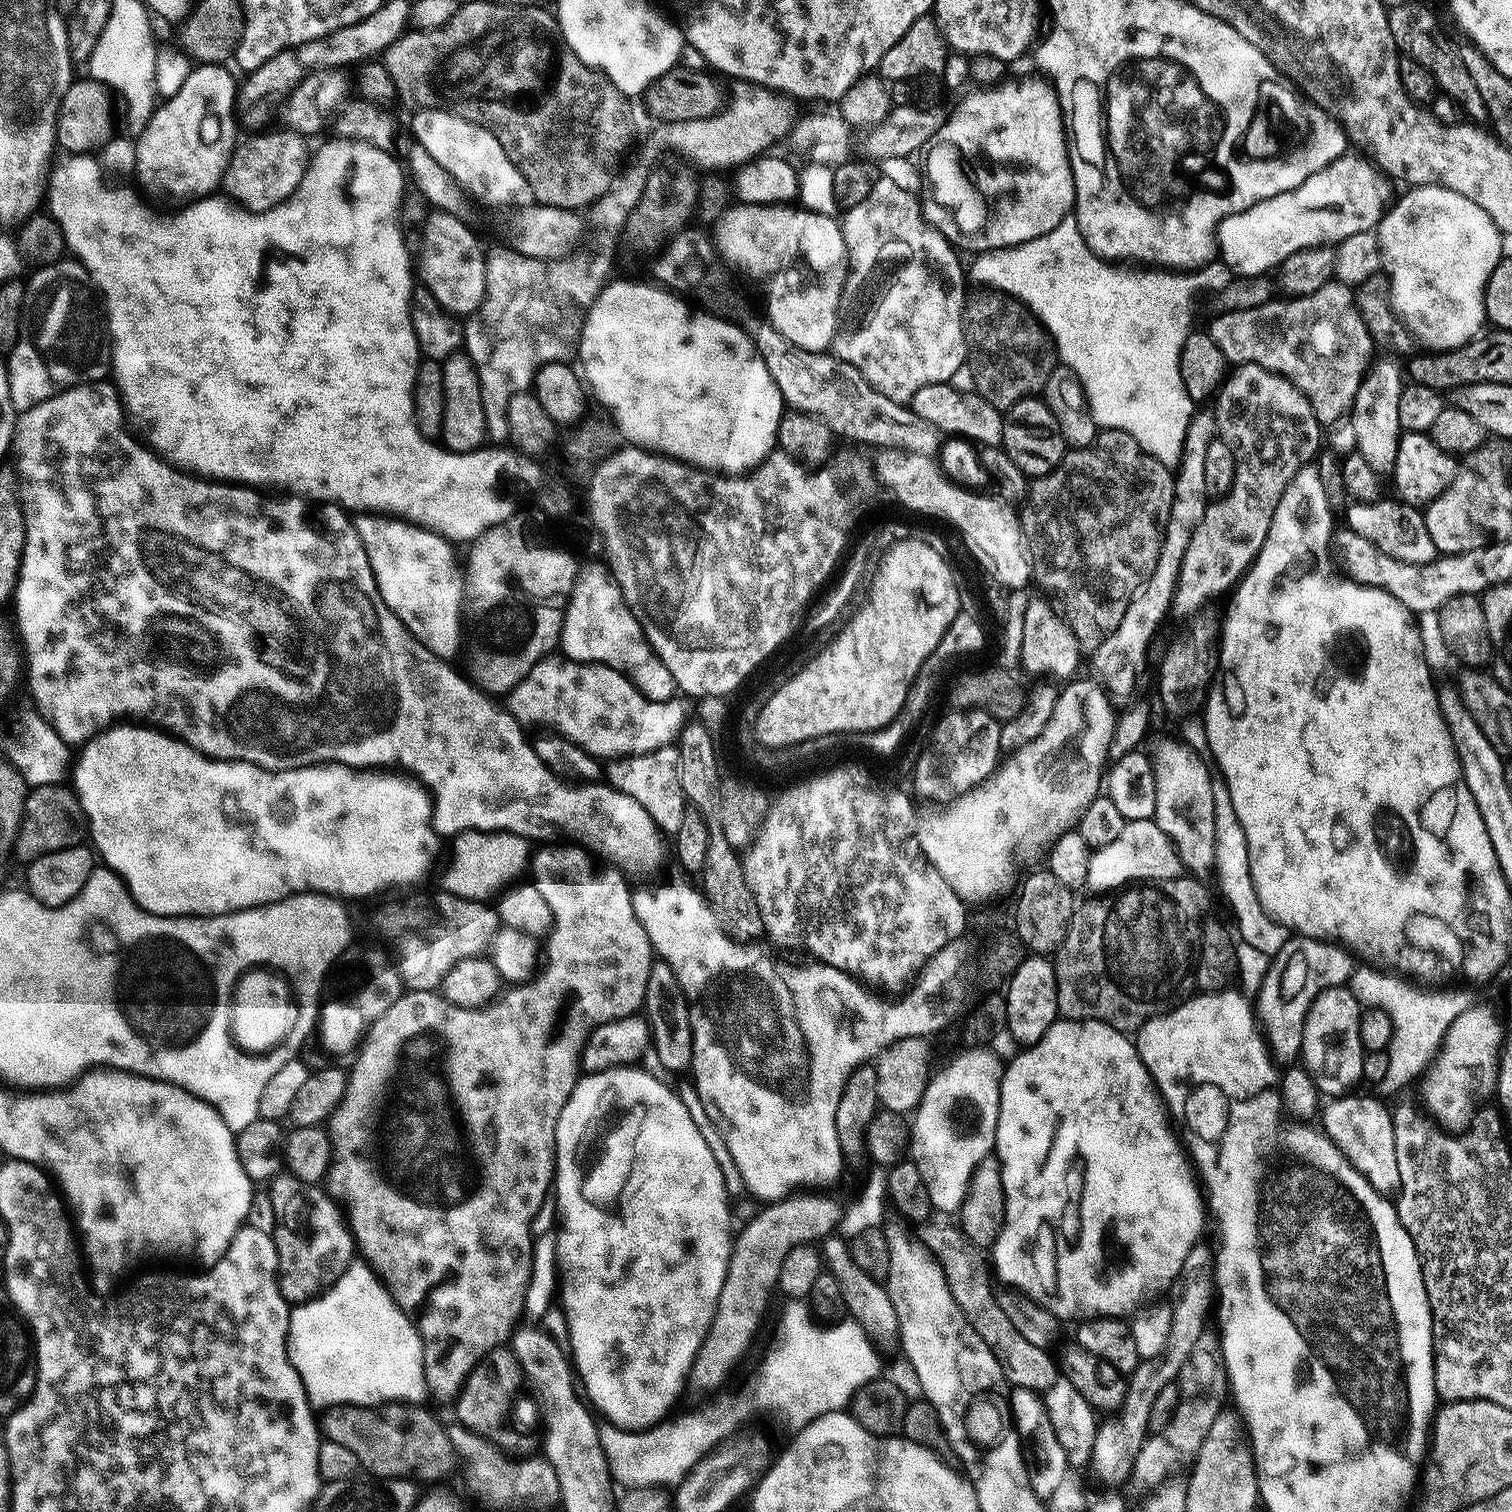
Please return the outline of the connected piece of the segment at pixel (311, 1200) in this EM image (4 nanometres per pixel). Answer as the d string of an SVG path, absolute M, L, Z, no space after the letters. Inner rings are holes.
M291 1174L272 1177L267 1189L274 1202L280 1293L292 1306L311 1300L321 1290L335 1284L354 1260L354 1237L349 1221L341 1205L339 1208L322 1189Z

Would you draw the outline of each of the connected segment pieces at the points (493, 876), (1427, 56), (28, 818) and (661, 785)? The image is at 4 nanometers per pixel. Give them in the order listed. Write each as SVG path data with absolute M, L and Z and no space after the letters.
M510 832L460 833L451 841L452 861L444 872L443 891L463 900L487 901L490 892L511 885L519 877L516 875L529 867L530 847L524 839L523 835Z
M1398 4L1388 8L1388 25L1397 49L1407 59L1413 60L1432 76L1436 87L1443 95L1450 97L1458 105L1465 117L1469 116L1471 123L1480 126L1488 120L1486 102L1482 102L1482 94L1478 94L1478 86L1474 86L1474 78L1464 69L1455 51L1447 52L1436 37L1436 26L1431 12L1424 4Z
M59 783L33 787L24 803L24 818L16 831L14 845L15 859L20 859L24 866L33 860L42 858L42 854L57 852L63 848L75 848L86 836L86 821L80 810L80 801L69 788L62 788Z
M665 746L655 748L652 752L638 752L617 756L609 759L608 780L615 791L623 796L634 798L642 810L650 814L650 818L656 823L659 831L664 834L675 834L682 825L686 811L684 792L680 786L680 748Z

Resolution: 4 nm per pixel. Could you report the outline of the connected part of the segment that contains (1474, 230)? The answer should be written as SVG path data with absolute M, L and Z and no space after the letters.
M1439 182L1417 184L1409 187L1407 190L1409 192L1406 193L1392 209L1389 207L1387 211L1383 213L1378 225L1380 255L1383 257L1382 268L1386 273L1387 279L1390 281L1392 311L1402 321L1403 327L1407 329L1415 339L1417 336L1422 343L1429 344L1427 346L1429 349L1451 350L1453 348L1461 348L1463 344L1477 339L1482 332L1480 327L1485 327L1484 287L1488 284L1488 279L1494 270L1494 266L1498 266L1502 259L1502 253L1500 253L1500 239L1502 239L1502 233L1500 229L1496 227L1496 223L1490 218L1490 214L1486 214L1486 210L1482 210L1482 206L1470 202L1470 198L1466 198L1462 194L1458 194L1454 190L1444 187L1444 185Z

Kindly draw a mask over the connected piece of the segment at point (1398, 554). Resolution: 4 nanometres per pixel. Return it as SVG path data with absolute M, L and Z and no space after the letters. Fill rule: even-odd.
M1381 498L1373 504L1349 503L1346 508L1347 527L1353 532L1362 534L1362 538L1374 542L1374 546L1378 546L1382 554L1390 554L1390 558L1398 558L1402 562L1411 564L1429 564L1437 559L1438 553L1434 546L1434 538L1430 538L1430 530L1426 530L1423 511L1399 499L1388 499Z

